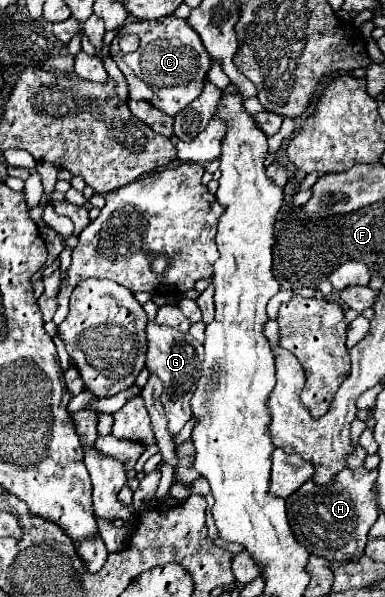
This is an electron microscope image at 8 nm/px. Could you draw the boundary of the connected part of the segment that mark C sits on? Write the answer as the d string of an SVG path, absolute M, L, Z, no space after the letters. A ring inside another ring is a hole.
M177 17L131 21L123 25L111 43L111 57L127 81L129 99L147 101L171 117L199 97L199 89L203 89L203 77L211 69L211 57L203 45L199 45L199 37L191 33L191 27L185 19ZM129 33L139 37L139 47L133 53L123 53L119 49L119 41Z

